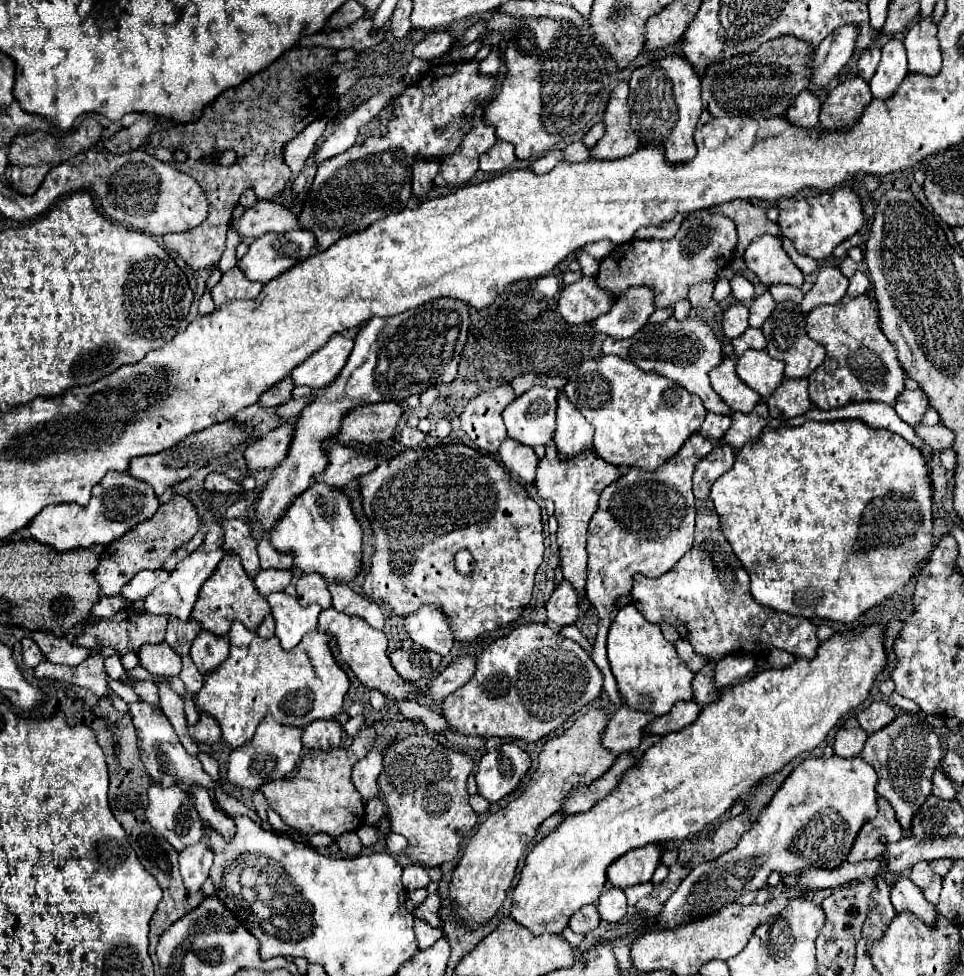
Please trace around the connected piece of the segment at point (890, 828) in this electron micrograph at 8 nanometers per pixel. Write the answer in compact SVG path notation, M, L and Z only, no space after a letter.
M878 798L878 814L866 822L852 846L848 862L856 864L862 860L882 860L886 856L886 844L902 838L902 826L886 798Z

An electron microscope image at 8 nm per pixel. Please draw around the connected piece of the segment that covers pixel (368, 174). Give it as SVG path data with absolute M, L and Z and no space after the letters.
M478 62L450 64L446 68L448 70L442 68L440 76L432 74L430 90L424 90L422 78L420 84L412 84L406 94L396 98L396 118L390 120L386 136L368 138L318 164L316 178L306 196L306 208L302 208L298 218L304 222L306 230L316 234L320 250L326 250L352 232L368 228L386 214L404 210L412 196L410 178L414 156L420 154L424 158L442 160L456 150L468 134L474 110L492 96L496 80L494 76L480 76Z

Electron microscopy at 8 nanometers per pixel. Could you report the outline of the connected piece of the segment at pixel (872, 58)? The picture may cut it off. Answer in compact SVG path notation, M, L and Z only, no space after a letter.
M870 48L870 50L864 50L860 54L860 60L858 60L858 74L870 82L870 78L874 76L876 68L878 68L878 62L880 62L880 50L878 48Z

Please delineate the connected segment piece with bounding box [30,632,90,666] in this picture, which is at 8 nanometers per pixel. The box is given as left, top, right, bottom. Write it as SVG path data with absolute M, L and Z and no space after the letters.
M32 632L30 634L40 650L44 652L46 660L54 662L54 664L66 664L66 666L76 666L80 662L84 662L90 654L90 648L80 648L80 646L72 646L66 638L58 638L54 634L44 634L44 632Z

